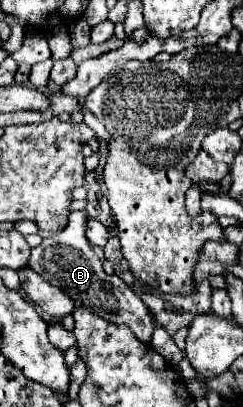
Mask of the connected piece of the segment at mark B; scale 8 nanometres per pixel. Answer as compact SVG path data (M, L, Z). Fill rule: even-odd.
M72 211L68 217L68 225L64 229L60 229L54 235L44 237L42 243L32 249L28 267L32 267L38 275L42 275L48 283L60 287L68 297L74 299L76 305L84 305L92 313L96 313L102 319L108 319L112 323L116 321L116 323L128 325L142 343L148 343L150 335L154 331L154 323L148 315L146 305L126 283L122 283L120 277L108 275L102 269L102 261L98 259L96 253L86 255L86 251L92 251L92 245L88 243L86 233L84 233L86 221L88 221L88 217L84 211Z

